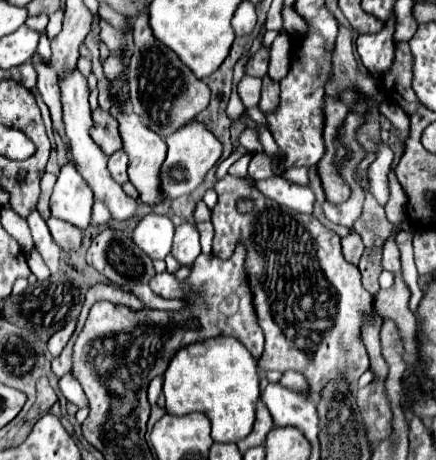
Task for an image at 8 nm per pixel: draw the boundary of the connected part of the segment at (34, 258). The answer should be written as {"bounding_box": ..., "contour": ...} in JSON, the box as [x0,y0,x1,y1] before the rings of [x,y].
{"bounding_box":[27,247,51,281],"contour":[[[33,247],[31,251],[27,251],[27,263],[29,263],[29,267],[31,267],[31,273],[35,273],[39,281],[43,281],[43,279],[47,279],[47,277],[51,275],[51,273],[49,273],[49,267],[45,265],[43,257],[39,255],[39,251],[37,251],[35,247]]]}

